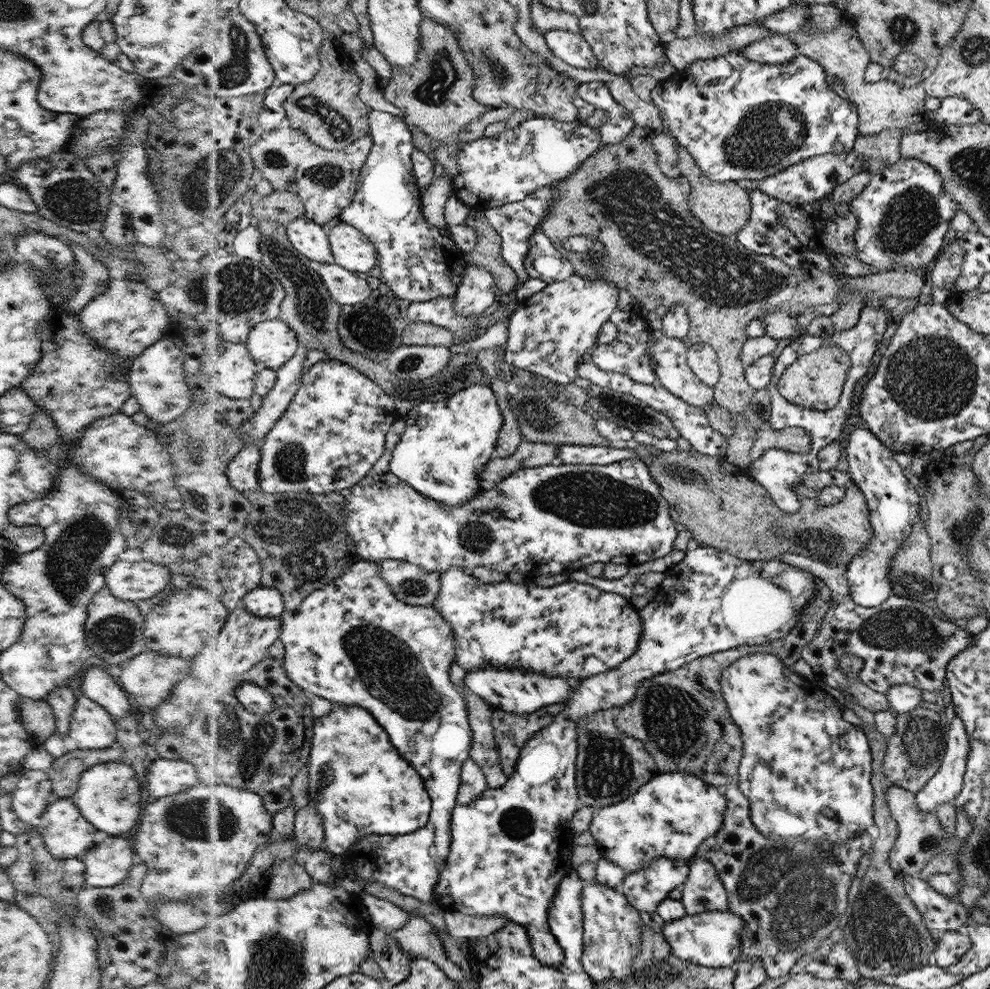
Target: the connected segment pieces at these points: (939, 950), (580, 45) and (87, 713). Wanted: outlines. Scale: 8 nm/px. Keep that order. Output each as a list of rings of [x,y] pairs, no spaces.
[[[945,931],[942,939],[936,942],[933,964],[946,969],[948,966],[956,964],[970,949],[971,938],[965,931]]]
[[[553,30],[543,34],[548,48],[554,56],[574,68],[589,68],[594,70],[599,66],[591,44],[580,33],[568,30]]]
[[[81,691],[77,692],[69,728],[69,736],[76,741],[78,749],[106,749],[116,742],[115,720]]]

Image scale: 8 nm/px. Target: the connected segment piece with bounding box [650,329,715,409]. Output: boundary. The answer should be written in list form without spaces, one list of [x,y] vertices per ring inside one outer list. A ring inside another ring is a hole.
[[[662,329],[652,331],[650,338],[651,361],[655,366],[655,374],[658,376],[658,384],[668,392],[674,394],[684,402],[704,409],[715,403],[713,388],[704,385],[693,373],[687,363],[688,344],[686,340],[672,338],[664,334]]]

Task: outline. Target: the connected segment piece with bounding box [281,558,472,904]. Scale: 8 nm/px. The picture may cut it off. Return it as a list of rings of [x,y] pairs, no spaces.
[[[361,558],[346,574],[343,574],[338,580],[331,582],[330,585],[323,589],[315,590],[306,600],[304,604],[297,611],[286,611],[282,616],[283,633],[281,639],[286,645],[286,660],[284,666],[288,671],[288,676],[298,686],[302,687],[308,694],[315,694],[322,698],[328,698],[335,706],[336,704],[353,704],[354,706],[363,706],[371,711],[376,716],[384,729],[391,734],[392,741],[395,746],[399,748],[401,754],[410,761],[419,774],[426,780],[428,793],[433,800],[433,811],[431,812],[431,821],[419,831],[412,834],[396,835],[396,834],[371,834],[365,836],[358,845],[348,851],[345,855],[345,860],[355,866],[357,876],[354,880],[360,882],[364,888],[370,883],[378,881],[382,886],[394,887],[401,893],[406,893],[408,896],[415,896],[418,900],[424,902],[438,903],[439,882],[441,877],[441,870],[446,868],[448,858],[451,857],[451,849],[453,844],[452,832],[452,813],[457,805],[457,794],[460,788],[460,772],[462,772],[462,763],[468,760],[468,750],[472,744],[470,738],[470,726],[466,720],[466,706],[462,696],[456,692],[456,684],[452,682],[452,666],[456,662],[456,637],[455,626],[450,622],[445,614],[434,604],[429,606],[416,606],[408,604],[399,599],[396,591],[392,588],[388,579],[383,575],[383,568],[381,563],[372,562],[368,559]]]

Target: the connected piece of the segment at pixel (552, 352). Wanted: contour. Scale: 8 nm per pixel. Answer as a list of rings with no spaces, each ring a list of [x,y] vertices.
[[[577,274],[562,282],[547,284],[540,292],[523,299],[511,314],[508,325],[508,342],[504,359],[516,368],[536,373],[546,380],[568,385],[579,380],[579,358],[587,348],[594,346],[602,334],[600,328],[615,313],[619,303],[620,288],[604,280],[588,280]]]

